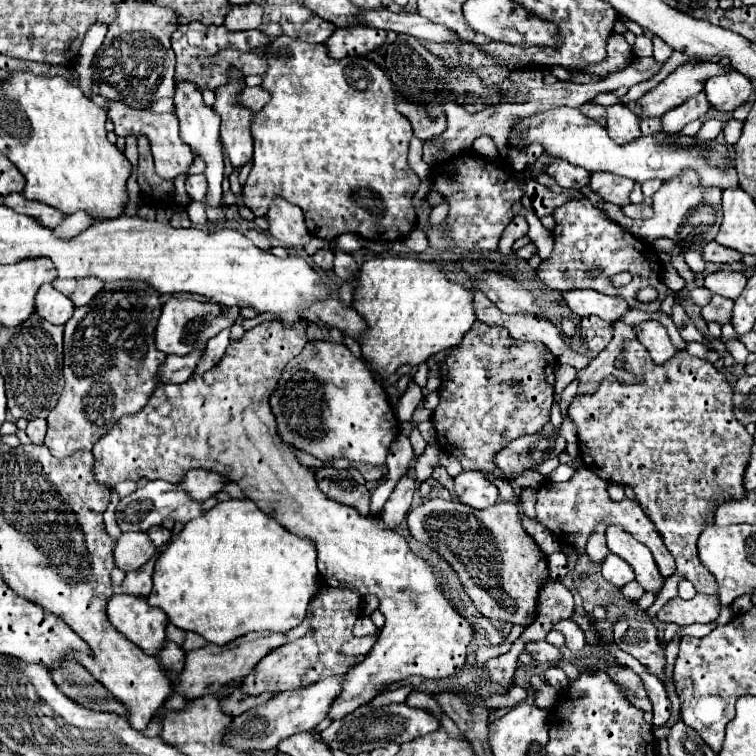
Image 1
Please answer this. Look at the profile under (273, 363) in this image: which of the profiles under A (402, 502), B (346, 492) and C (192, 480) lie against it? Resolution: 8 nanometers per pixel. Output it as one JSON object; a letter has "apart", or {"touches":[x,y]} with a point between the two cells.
{"A":{"touches":[386,526]},"B":{"touches":[335,500]},"C":{"touches":[204,469]}}

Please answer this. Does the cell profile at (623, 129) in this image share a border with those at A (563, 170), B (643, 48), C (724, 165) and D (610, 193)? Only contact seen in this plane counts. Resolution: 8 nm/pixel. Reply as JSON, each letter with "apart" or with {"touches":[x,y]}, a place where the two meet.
{"A":"apart","B":"apart","C":{"touches":[618,142]},"D":"apart"}

